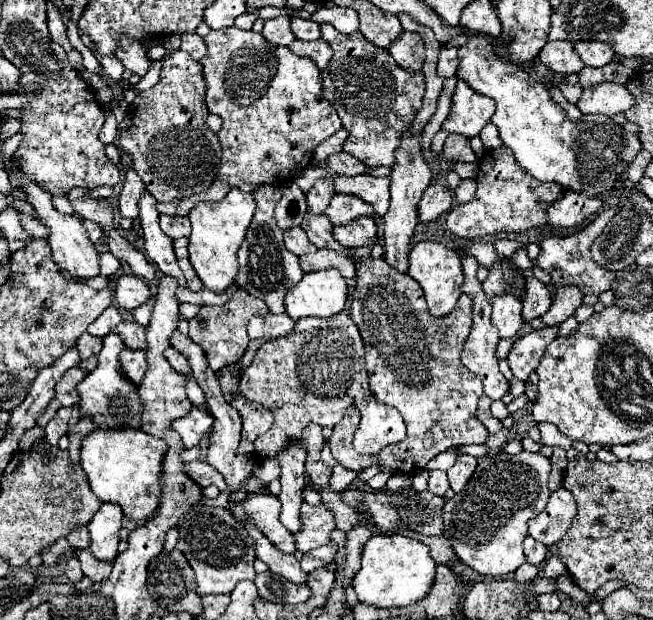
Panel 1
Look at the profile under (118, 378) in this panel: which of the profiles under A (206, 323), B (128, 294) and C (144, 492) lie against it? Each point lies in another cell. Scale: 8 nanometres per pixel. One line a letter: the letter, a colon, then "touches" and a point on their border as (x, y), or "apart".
A: apart
B: apart
C: touches (116, 428)

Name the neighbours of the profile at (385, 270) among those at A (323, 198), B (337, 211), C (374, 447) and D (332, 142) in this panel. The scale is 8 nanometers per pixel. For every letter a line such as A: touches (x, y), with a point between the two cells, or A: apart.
A: apart
B: apart
C: touches (377, 398)
D: apart

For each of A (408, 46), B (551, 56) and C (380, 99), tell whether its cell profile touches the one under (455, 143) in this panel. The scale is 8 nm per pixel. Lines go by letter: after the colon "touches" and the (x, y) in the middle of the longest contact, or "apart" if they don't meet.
A: apart
B: apart
C: apart

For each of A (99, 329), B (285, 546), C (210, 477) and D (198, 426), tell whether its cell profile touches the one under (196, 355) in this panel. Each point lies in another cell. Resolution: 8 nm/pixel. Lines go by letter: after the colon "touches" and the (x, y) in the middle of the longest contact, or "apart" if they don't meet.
A: apart
B: touches (239, 499)
C: touches (218, 471)
D: touches (212, 415)

